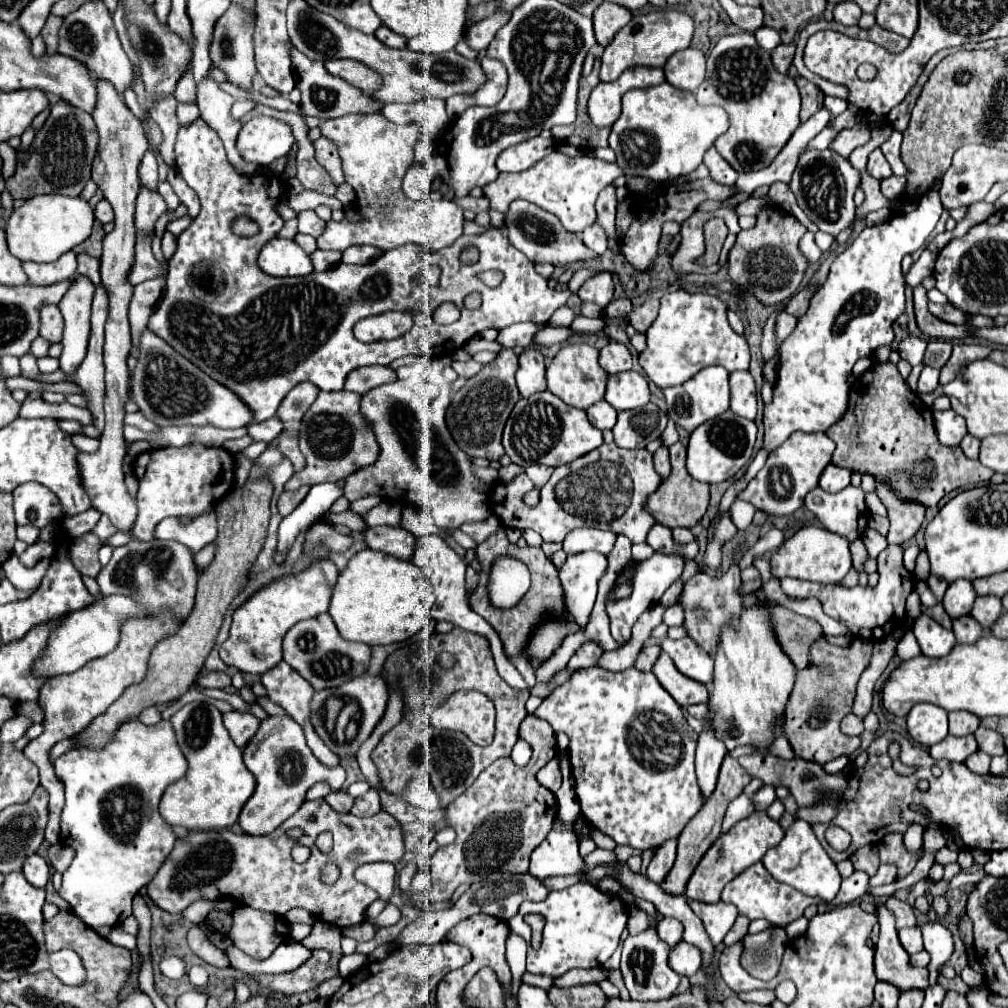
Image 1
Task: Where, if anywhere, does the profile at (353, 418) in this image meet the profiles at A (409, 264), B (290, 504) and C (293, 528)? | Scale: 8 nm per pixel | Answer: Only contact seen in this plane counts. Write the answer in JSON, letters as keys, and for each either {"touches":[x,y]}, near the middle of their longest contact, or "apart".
{"A":{"touches":[332,390]},"B":{"touches":[296,488]},"C":{"touches":[322,482]}}

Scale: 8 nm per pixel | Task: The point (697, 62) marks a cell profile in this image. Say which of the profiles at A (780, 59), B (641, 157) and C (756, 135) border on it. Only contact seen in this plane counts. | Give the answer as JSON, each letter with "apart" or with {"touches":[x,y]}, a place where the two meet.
{"A":"apart","B":{"touches":[679,88]},"C":{"touches":[704,74]}}

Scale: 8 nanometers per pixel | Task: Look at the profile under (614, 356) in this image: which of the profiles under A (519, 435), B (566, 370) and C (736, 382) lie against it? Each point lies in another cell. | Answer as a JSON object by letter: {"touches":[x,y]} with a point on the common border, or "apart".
{"A":"apart","B":{"touches":[601,365]},"C":"apart"}

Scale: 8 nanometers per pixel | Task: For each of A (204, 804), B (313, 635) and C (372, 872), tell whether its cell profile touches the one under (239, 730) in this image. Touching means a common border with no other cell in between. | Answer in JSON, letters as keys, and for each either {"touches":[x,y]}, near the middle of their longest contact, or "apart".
{"A":{"touches":[229,733]},"B":"apart","C":"apart"}

